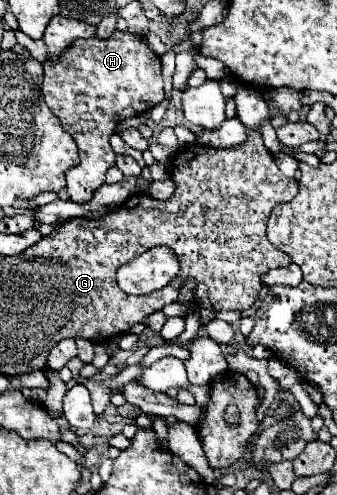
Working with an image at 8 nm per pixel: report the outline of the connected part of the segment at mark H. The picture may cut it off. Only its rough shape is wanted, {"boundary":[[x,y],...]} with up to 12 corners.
{"boundary":[[128,31],[72,41],[42,95],[74,137],[84,203],[114,165],[118,119],[164,99],[160,57]]}

